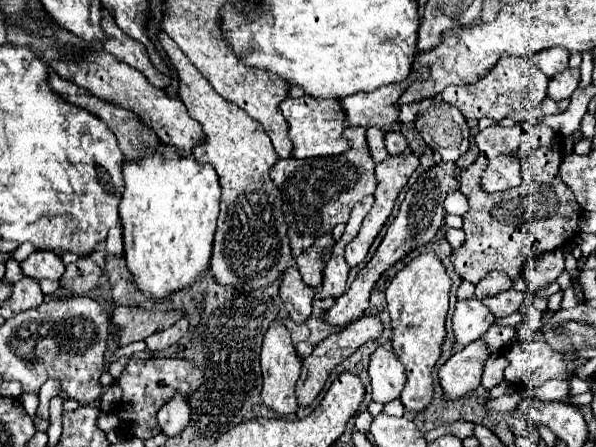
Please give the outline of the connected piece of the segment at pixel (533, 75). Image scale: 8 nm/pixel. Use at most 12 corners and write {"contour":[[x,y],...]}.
{"contour":[[502,57],[488,77],[448,87],[466,119],[538,107],[550,79],[524,57]]}

